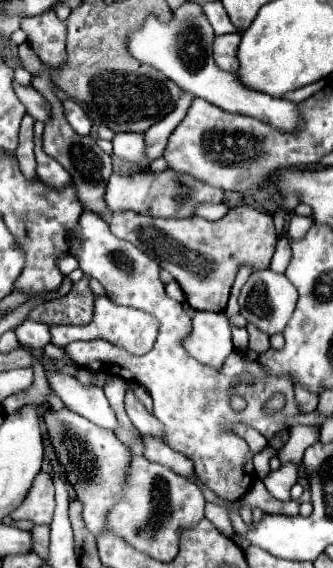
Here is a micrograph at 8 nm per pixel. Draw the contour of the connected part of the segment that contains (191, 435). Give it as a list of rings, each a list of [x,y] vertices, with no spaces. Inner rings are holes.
[[[90,212],[82,214],[78,244],[74,246],[72,254],[78,258],[80,270],[86,276],[96,278],[104,286],[106,296],[114,304],[140,308],[152,314],[158,320],[158,336],[154,348],[146,356],[112,356],[112,350],[104,350],[104,342],[72,342],[64,346],[68,358],[92,372],[104,372],[106,364],[108,372],[118,374],[124,380],[130,382],[138,380],[138,384],[144,384],[154,400],[154,416],[166,426],[168,446],[188,456],[194,462],[194,470],[198,472],[200,480],[220,498],[224,500],[242,498],[252,486],[256,472],[252,466],[252,454],[248,450],[248,444],[232,428],[240,422],[246,422],[268,440],[282,430],[290,430],[290,418],[300,414],[290,380],[286,376],[274,376],[264,372],[258,362],[246,360],[236,350],[224,360],[224,366],[220,370],[194,360],[182,346],[184,340],[190,336],[190,326],[192,326],[190,316],[186,316],[180,302],[172,300],[166,294],[164,284],[158,278],[160,266],[154,260],[150,260],[142,250],[138,250],[132,242],[116,238],[110,232],[108,222],[98,214]],[[240,372],[250,372],[254,376],[254,384],[234,388],[232,378]],[[276,392],[282,392],[286,396],[286,408],[276,414],[266,414],[262,410],[262,404]],[[234,394],[246,398],[248,408],[244,412],[234,412],[230,408],[230,396]]]

